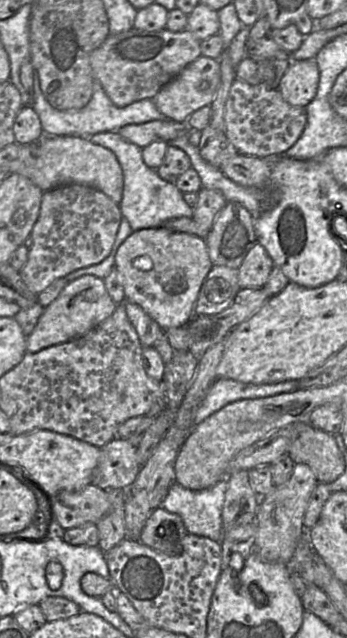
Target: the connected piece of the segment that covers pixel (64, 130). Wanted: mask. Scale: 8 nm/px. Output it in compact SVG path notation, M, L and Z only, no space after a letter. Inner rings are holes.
M34 67L31 106L38 114L42 129L47 135L79 136L90 138L98 133L118 131L120 128L127 125L139 125L151 121L167 119L167 117L158 110L152 99L143 99L133 102L125 107L117 107L109 99L101 84L96 80L94 81L93 95L89 103L84 108L80 110L57 110L53 108L44 97L40 87L39 74Z

